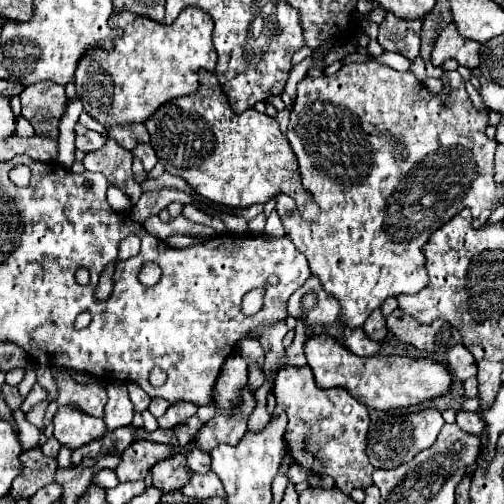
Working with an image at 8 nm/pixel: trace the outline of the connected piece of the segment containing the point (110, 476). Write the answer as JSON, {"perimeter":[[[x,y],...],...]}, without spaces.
{"perimeter":[[[101,469],[101,471],[97,471],[97,473],[93,475],[93,483],[101,485],[101,487],[105,487],[105,489],[111,489],[111,487],[115,487],[115,483],[119,483],[119,481],[117,481],[117,477],[115,477],[115,473],[113,473],[111,469]]]}

